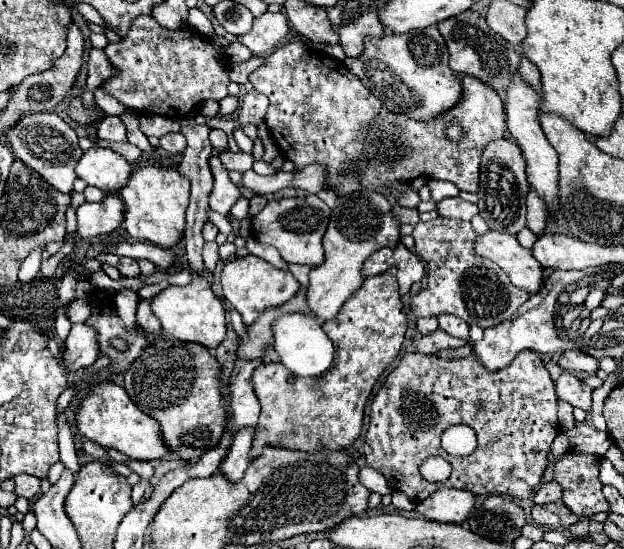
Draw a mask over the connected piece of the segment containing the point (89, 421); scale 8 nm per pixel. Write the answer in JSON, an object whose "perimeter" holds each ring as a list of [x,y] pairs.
{"perimeter":[[[100,382],[90,386],[90,392],[80,400],[76,426],[78,432],[88,440],[104,448],[114,448],[136,460],[156,460],[164,454],[170,454],[160,440],[160,424],[140,412],[140,408],[136,408],[136,404],[132,404],[132,400],[128,398],[126,390],[116,382]]]}

